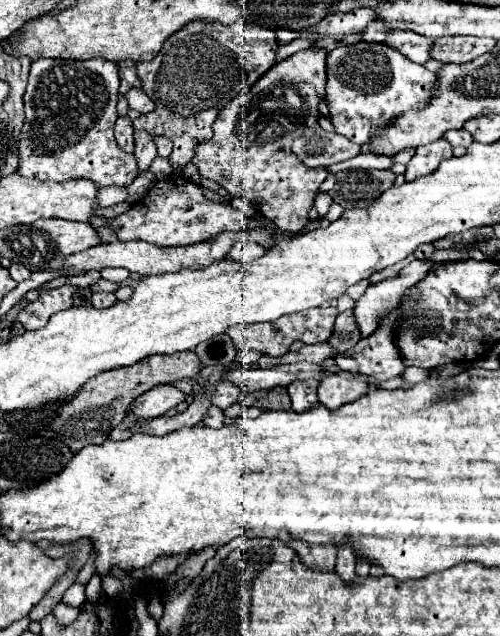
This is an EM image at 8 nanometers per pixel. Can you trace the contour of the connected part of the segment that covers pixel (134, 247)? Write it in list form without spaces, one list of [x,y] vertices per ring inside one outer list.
[[[258,226],[254,230],[238,232],[238,234],[224,232],[222,236],[216,236],[214,242],[202,242],[202,244],[196,244],[196,246],[182,246],[182,248],[158,248],[158,246],[152,246],[152,244],[146,244],[146,242],[140,242],[140,240],[136,240],[136,242],[98,244],[98,246],[92,246],[92,248],[84,250],[84,252],[76,252],[76,254],[66,256],[64,268],[66,270],[84,270],[84,272],[88,272],[88,270],[102,270],[106,266],[118,266],[118,268],[126,268],[130,272],[138,272],[142,276],[154,276],[154,274],[166,274],[166,272],[180,272],[180,270],[200,270],[200,268],[206,268],[212,262],[222,260],[232,250],[232,246],[238,240],[270,242],[272,240],[272,234],[264,226]]]

